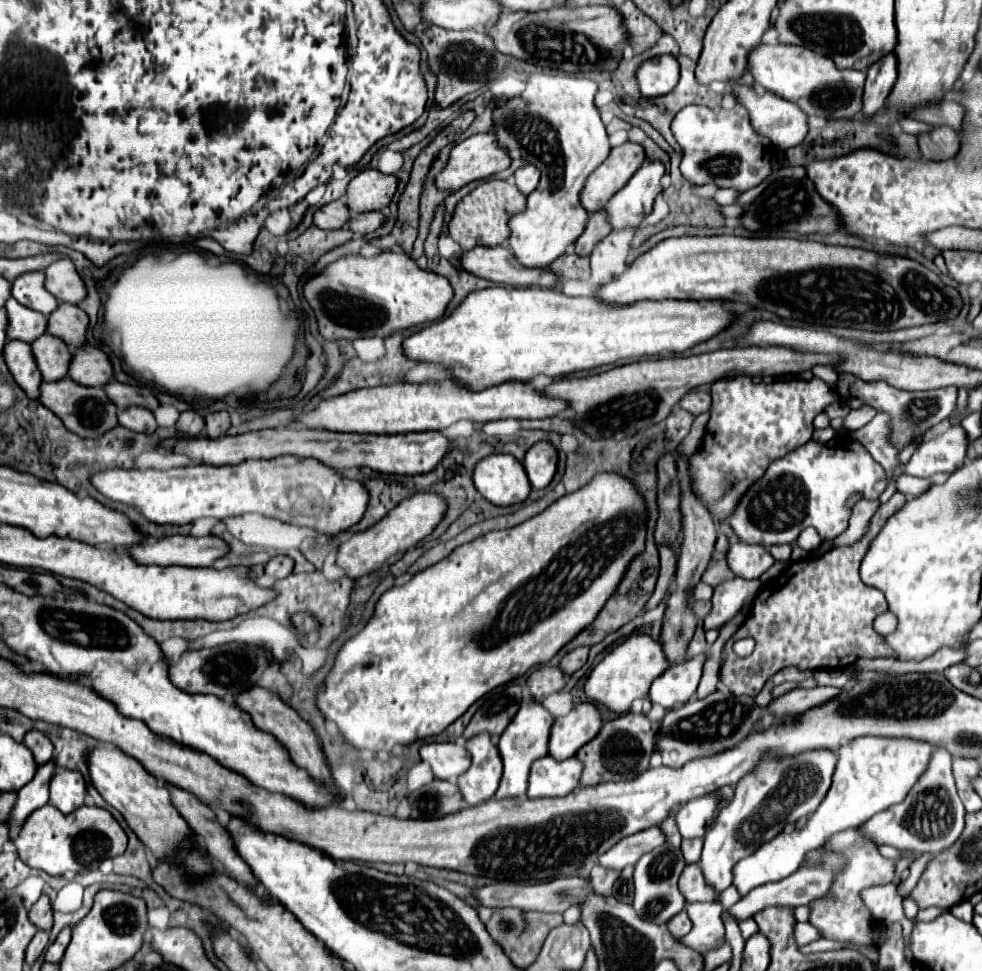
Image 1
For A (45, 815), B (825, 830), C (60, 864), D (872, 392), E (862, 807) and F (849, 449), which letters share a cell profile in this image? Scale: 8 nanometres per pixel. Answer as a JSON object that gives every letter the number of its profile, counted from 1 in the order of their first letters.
{"A":1,"B":2,"C":1,"D":3,"E":2,"F":4}

